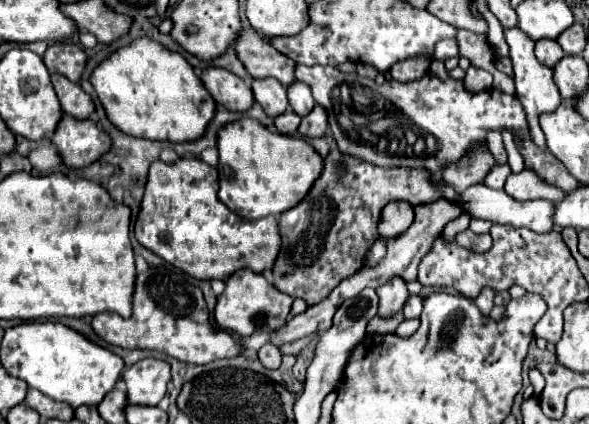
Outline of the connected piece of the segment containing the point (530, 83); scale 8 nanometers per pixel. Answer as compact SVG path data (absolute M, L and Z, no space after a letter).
M507 28L503 30L505 34L505 42L509 44L509 56L511 56L511 62L513 62L513 74L515 74L515 88L517 88L517 98L521 100L525 112L527 112L527 120L529 120L529 126L531 126L531 138L537 146L545 148L545 138L543 138L543 132L537 124L539 120L539 114L543 112L553 112L553 108L557 108L561 104L561 96L559 96L559 90L553 82L553 70L539 64L537 62L537 56L533 52L535 48L535 42L525 36L519 28Z

